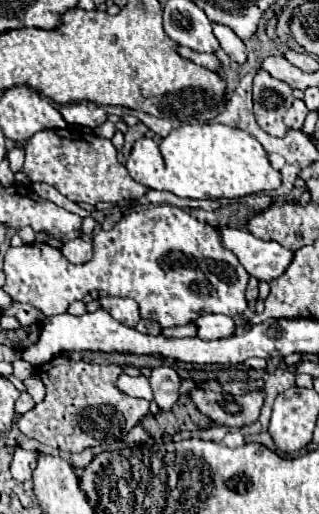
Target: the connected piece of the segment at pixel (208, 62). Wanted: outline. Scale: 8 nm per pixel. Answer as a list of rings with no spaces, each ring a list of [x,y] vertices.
[[[180,46],[178,52],[180,52],[180,56],[188,58],[188,60],[192,60],[194,64],[204,66],[204,68],[208,68],[208,70],[218,70],[218,68],[220,68],[220,62],[218,62],[218,58],[216,58],[214,54],[200,54],[200,52],[194,52],[194,50],[186,48],[186,46]]]

